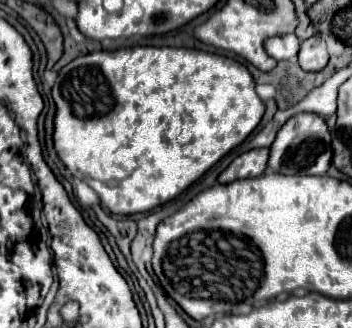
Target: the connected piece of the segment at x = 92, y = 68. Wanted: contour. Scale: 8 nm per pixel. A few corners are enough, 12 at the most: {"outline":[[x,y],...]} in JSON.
{"outline":[[133,46],[59,70],[53,142],[113,214],[261,122],[237,60]]}

